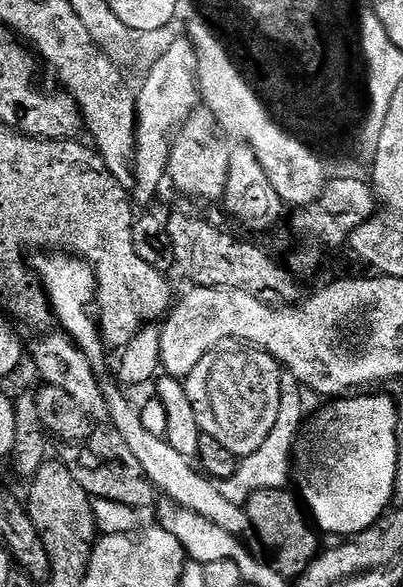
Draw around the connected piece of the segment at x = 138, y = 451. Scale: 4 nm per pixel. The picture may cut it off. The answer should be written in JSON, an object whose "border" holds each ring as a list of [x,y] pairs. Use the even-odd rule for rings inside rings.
{"border":[[[112,385],[104,387],[109,409],[108,421],[111,423],[112,429],[117,430],[119,436],[123,436],[123,440],[127,440],[127,448],[131,448],[135,460],[139,460],[139,464],[143,464],[143,472],[147,472],[147,476],[158,491],[177,505],[186,506],[187,509],[194,510],[199,516],[219,524],[219,528],[236,536],[244,535],[244,530],[250,529],[246,511],[240,506],[231,504],[231,500],[227,500],[227,496],[223,496],[220,485],[206,477],[190,458],[182,456],[180,452],[175,452],[175,448],[171,448],[169,441],[159,436],[151,436],[147,432],[147,428],[143,428],[140,409],[136,405],[133,407],[125,399],[126,391],[120,385]]]}

